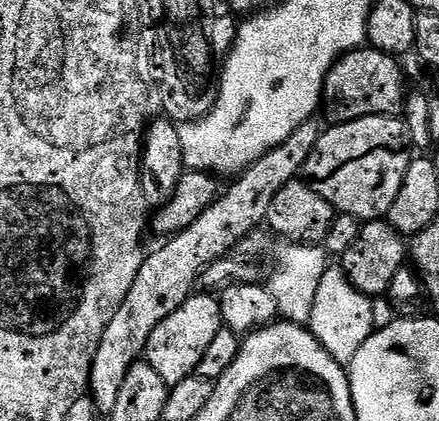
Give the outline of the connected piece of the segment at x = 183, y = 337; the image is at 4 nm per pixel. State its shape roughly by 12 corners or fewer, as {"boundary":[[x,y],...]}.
{"boundary":[[197,292],[150,335],[143,356],[170,387],[195,374],[222,328]]}

